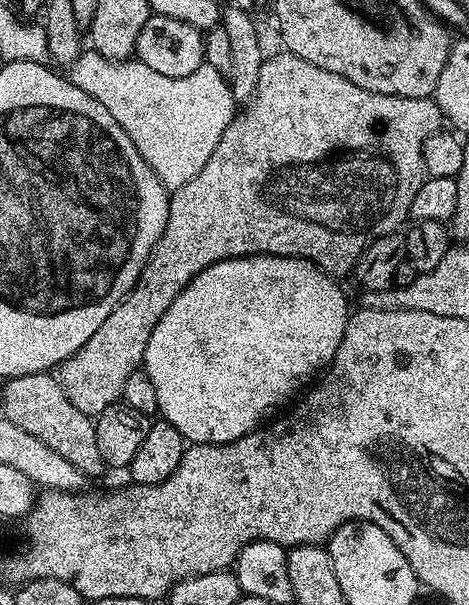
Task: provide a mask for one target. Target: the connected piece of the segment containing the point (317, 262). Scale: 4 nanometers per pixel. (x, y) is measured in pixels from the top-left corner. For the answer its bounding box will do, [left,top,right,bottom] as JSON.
[56,52,444,416]

